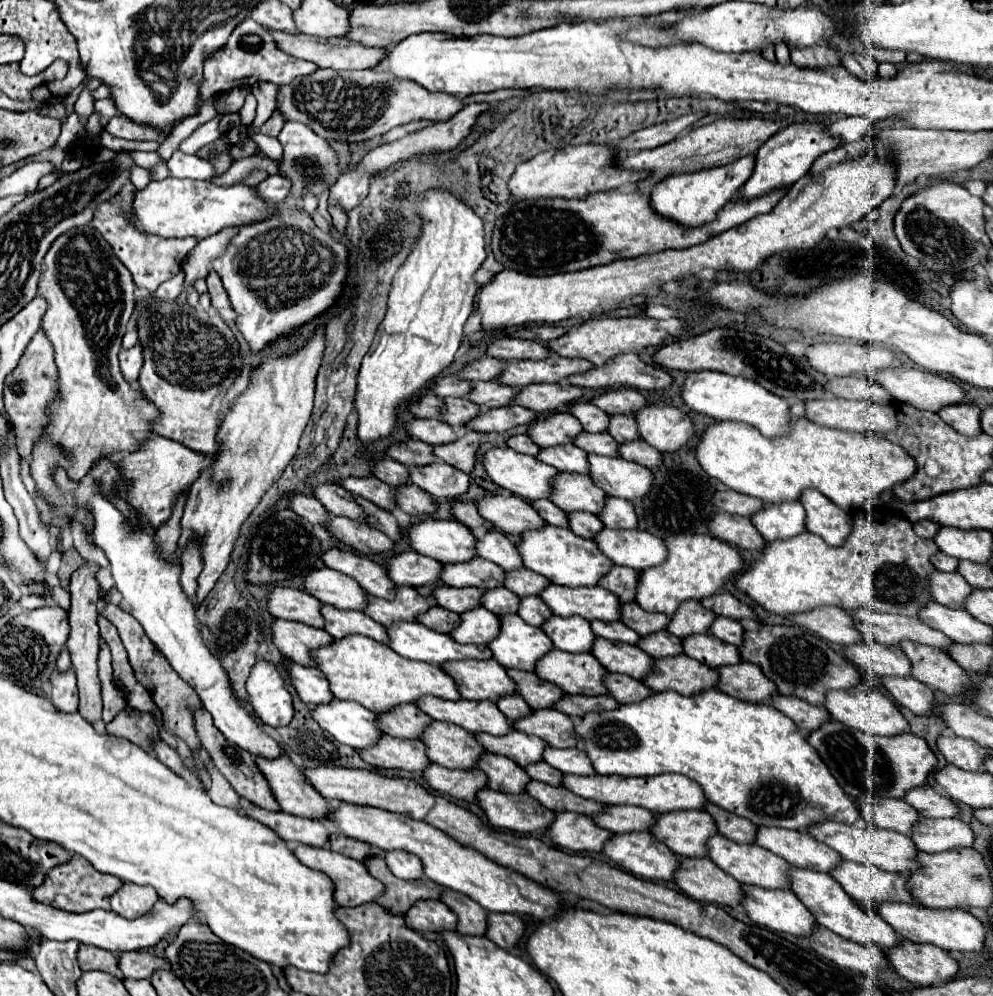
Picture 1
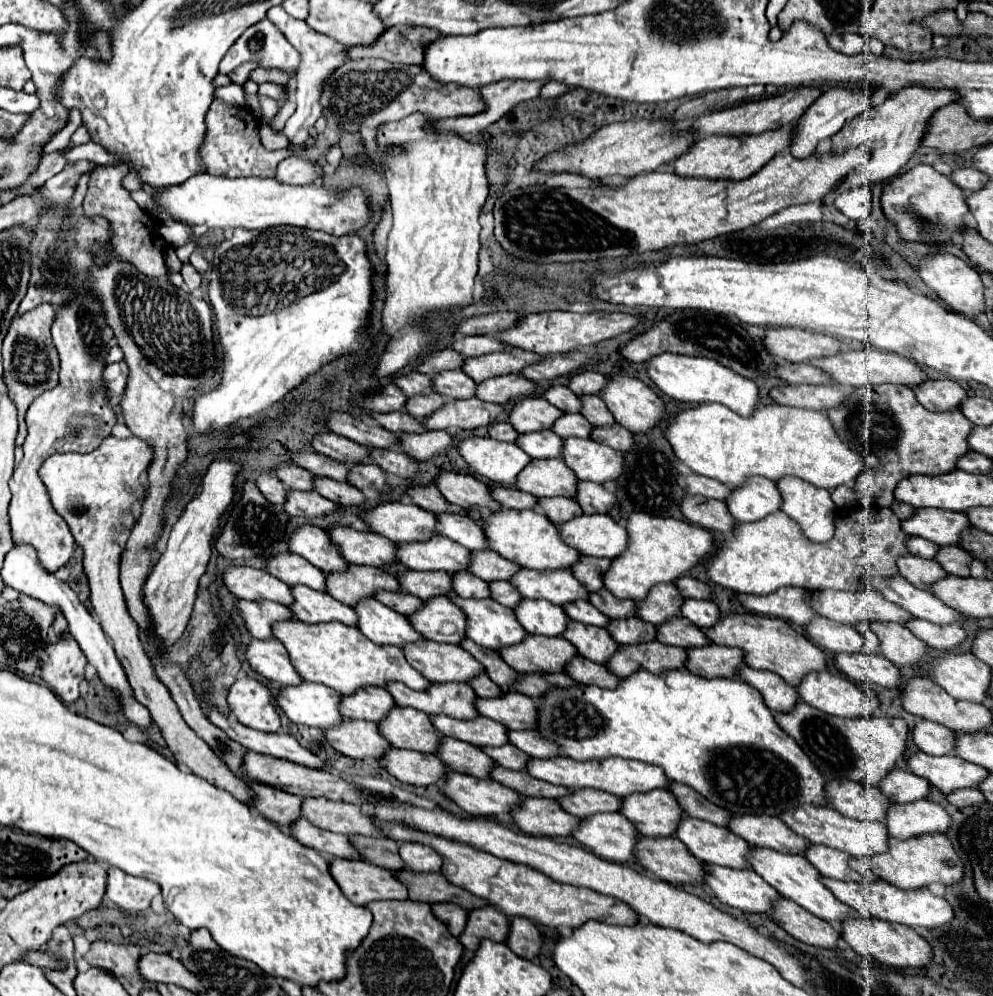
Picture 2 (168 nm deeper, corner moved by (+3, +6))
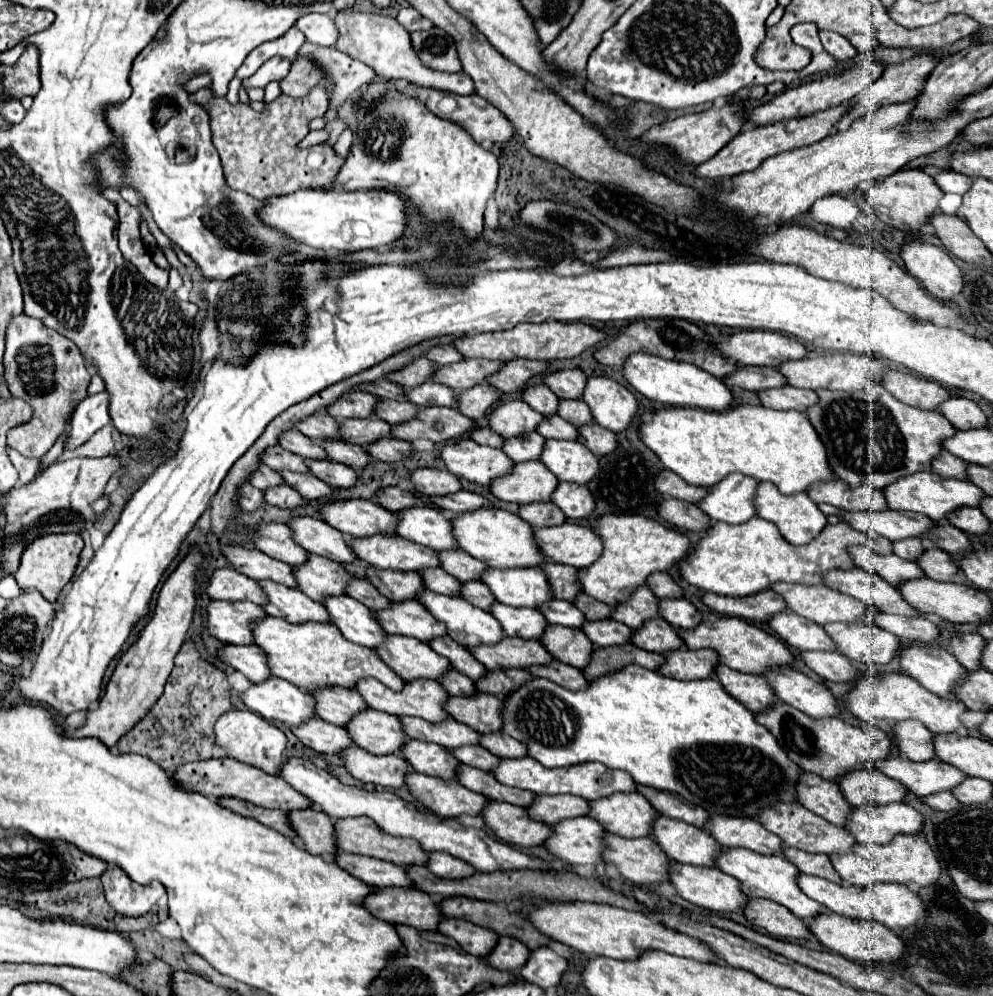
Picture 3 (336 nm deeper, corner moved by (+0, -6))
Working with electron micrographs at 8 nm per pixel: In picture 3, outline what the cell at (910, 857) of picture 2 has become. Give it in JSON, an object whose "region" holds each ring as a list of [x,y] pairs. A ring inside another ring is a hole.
{"region":[[[920,834],[914,836],[896,836],[890,844],[878,846],[878,844],[858,844],[856,852],[844,854],[844,856],[830,856],[834,868],[842,876],[846,884],[852,886],[872,886],[876,882],[894,882],[908,886],[914,882],[920,888],[932,886],[940,878],[940,862],[936,854],[932,852],[928,840]]]}

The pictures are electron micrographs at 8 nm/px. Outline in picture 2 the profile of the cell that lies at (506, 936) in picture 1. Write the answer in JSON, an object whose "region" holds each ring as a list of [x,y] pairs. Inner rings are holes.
{"region":[[[513,918],[511,932],[507,938],[507,946],[525,960],[533,960],[539,956],[539,950],[543,946],[543,936],[537,930],[537,926],[527,918]]]}

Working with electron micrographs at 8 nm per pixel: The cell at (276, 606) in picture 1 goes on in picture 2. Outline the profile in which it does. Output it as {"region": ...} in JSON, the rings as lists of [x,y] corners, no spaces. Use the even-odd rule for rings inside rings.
{"region":[[[231,566],[223,572],[223,584],[231,594],[245,600],[273,600],[289,606],[293,602],[291,588],[267,574],[249,566]]]}

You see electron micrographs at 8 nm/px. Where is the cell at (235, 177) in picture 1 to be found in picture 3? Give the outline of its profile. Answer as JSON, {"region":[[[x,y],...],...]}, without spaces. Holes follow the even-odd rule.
{"region":[[[318,130],[318,132],[310,132],[298,146],[300,148],[306,148],[306,146],[314,146],[314,144],[320,144],[320,142],[326,142],[328,140],[328,132],[324,132],[324,130]]]}

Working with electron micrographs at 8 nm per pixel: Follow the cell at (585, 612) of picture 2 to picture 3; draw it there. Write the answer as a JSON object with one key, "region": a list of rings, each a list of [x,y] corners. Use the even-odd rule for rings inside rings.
{"region":[[[556,600],[556,602],[548,602],[548,606],[544,606],[544,610],[540,610],[550,624],[560,624],[560,626],[568,626],[568,628],[582,628],[586,622],[586,616],[572,604],[566,600]]]}

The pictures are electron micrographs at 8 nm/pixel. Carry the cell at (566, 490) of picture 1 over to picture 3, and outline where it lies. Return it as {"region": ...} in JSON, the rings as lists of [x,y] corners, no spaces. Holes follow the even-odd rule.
{"region":[[[542,462],[516,464],[512,474],[492,482],[490,490],[496,498],[516,504],[550,502],[558,486],[558,478]]]}

